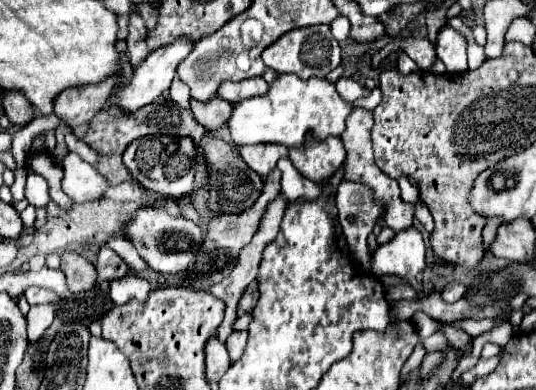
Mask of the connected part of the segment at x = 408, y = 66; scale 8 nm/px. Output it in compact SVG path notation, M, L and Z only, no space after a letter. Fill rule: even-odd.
M401 53L399 59L397 59L397 69L403 73L403 75L409 75L413 71L419 71L419 67L415 65L415 61L407 55L407 53Z

